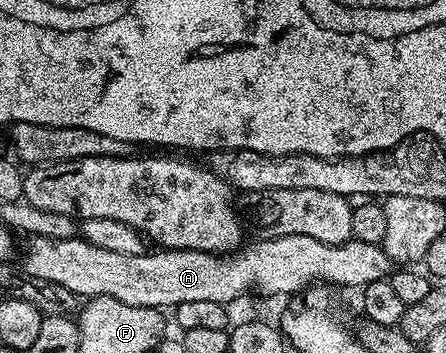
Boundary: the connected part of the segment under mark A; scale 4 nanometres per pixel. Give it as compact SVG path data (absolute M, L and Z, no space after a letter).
M31 235L28 243L21 247L21 255L23 251L23 267L22 270L30 275L33 279L44 279L45 281L53 281L53 285L65 285L65 289L69 289L73 294L80 297L94 297L96 295L104 295L105 297L117 297L117 301L125 301L125 305L141 305L142 307L158 307L160 309L173 309L177 305L181 305L181 301L217 301L224 305L231 305L234 299L239 299L242 295L247 295L250 291L260 291L263 295L295 295L316 286L330 285L332 288L338 287L355 287L361 289L365 285L369 285L378 279L385 279L390 276L393 270L391 258L383 252L382 246L378 243L366 243L365 241L357 241L351 239L348 243L341 245L325 245L325 241L317 241L314 237L301 237L294 235L293 237L277 237L276 239L260 238L260 243L248 242L246 245L240 246L238 251L230 253L212 253L210 251L168 251L166 249L151 249L142 255L130 255L129 253L113 253L110 249L97 249L97 245L89 245L89 241L85 241L82 237L73 239L54 239L53 237L41 237L40 235Z

